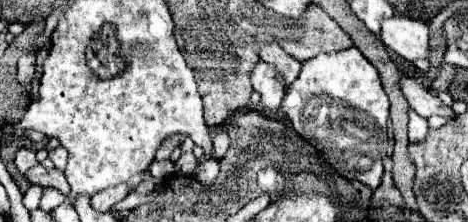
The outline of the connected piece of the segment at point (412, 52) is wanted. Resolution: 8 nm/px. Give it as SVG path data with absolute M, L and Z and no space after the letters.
M406 16L388 18L386 22L382 22L380 38L392 52L408 62L428 58L430 54L430 32L428 24L422 20Z

